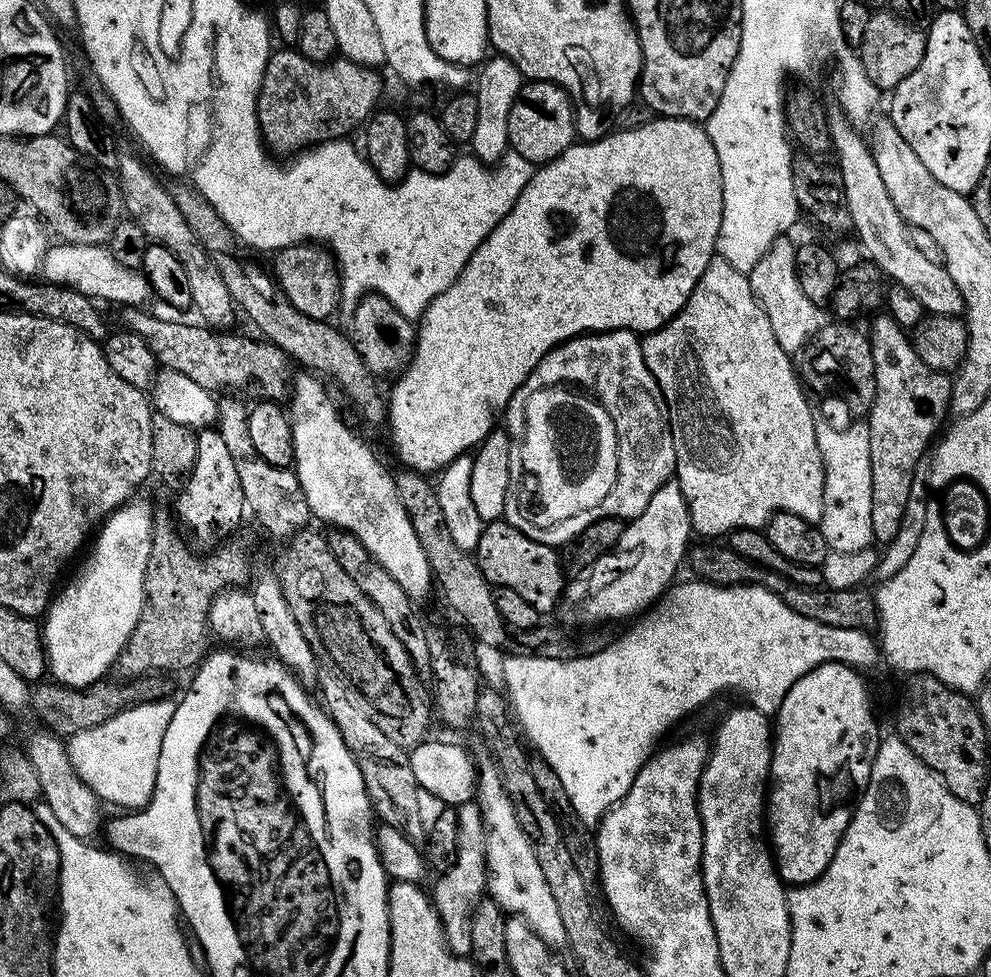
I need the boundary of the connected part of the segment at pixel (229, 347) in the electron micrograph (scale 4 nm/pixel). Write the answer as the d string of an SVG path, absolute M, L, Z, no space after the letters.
M144 306L121 307L120 320L124 323L121 325L127 331L138 334L146 342L146 346L150 346L161 369L178 370L178 374L186 374L186 378L198 382L198 386L213 394L227 390L232 394L252 396L256 400L284 402L289 399L294 364L277 344L269 344L263 338L247 340L244 336L223 336L220 332L211 332L196 324L163 320L162 317L147 312L148 310Z

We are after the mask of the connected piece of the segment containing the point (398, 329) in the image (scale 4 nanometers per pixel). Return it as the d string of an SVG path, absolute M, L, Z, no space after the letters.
M365 294L355 301L352 312L352 345L358 350L362 362L377 378L395 377L412 361L412 351L416 349L417 325L407 320L391 302L379 294Z

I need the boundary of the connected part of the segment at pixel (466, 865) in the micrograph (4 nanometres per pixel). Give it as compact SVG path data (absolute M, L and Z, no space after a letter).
M475 802L459 805L458 814L458 850L451 866L443 869L436 889L431 889L430 899L436 905L436 913L444 927L444 940L455 956L468 956L472 950L470 942L470 922L472 910L485 895L488 869L484 862L484 819L480 806Z

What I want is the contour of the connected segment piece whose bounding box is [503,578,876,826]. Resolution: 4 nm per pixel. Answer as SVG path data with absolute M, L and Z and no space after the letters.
M691 578L685 584L676 582L665 591L662 599L645 615L637 619L636 632L628 632L621 640L608 644L604 649L593 651L586 656L573 656L570 660L555 660L545 656L517 656L515 654L505 655L504 660L504 684L506 699L522 729L523 735L528 735L527 743L537 748L539 759L545 760L558 774L558 782L562 782L562 790L566 790L566 798L570 798L570 806L582 818L582 822L589 826L595 825L600 817L616 804L630 790L638 770L643 766L653 751L652 739L660 736L671 724L676 724L687 712L703 706L707 700L715 698L719 692L728 692L733 688L736 692L745 692L748 695L747 703L759 710L763 716L772 718L782 706L782 698L810 670L814 670L823 664L848 664L851 668L865 670L876 660L876 644L869 633L857 628L835 628L826 626L822 622L814 622L786 606L782 598L778 598L770 590L766 590L760 584L710 584L707 580Z

